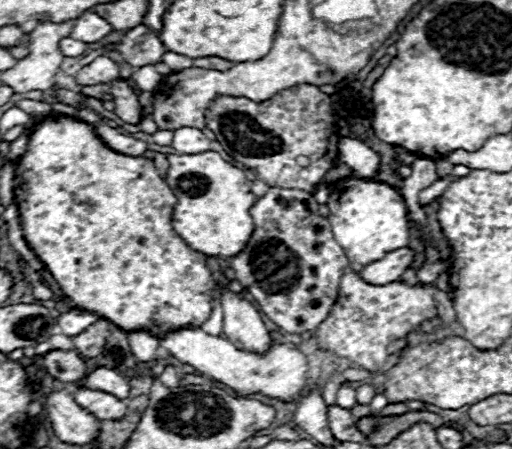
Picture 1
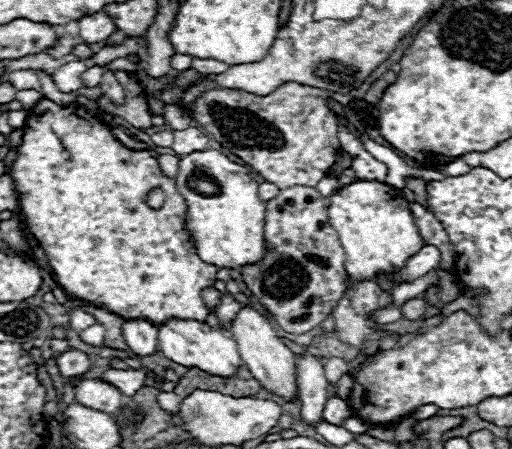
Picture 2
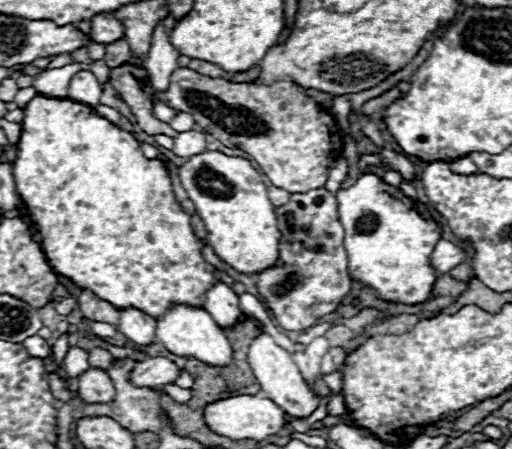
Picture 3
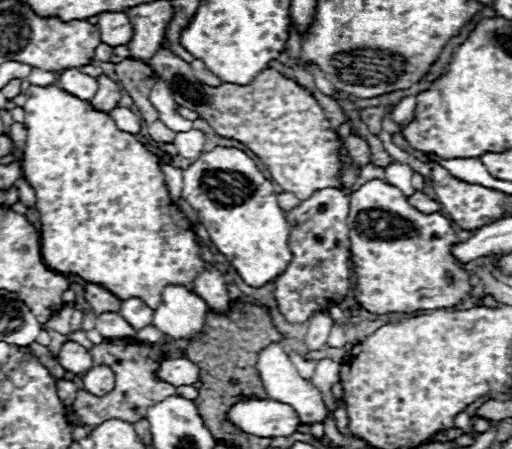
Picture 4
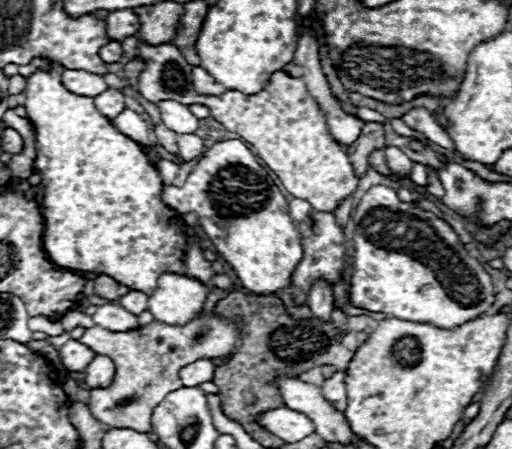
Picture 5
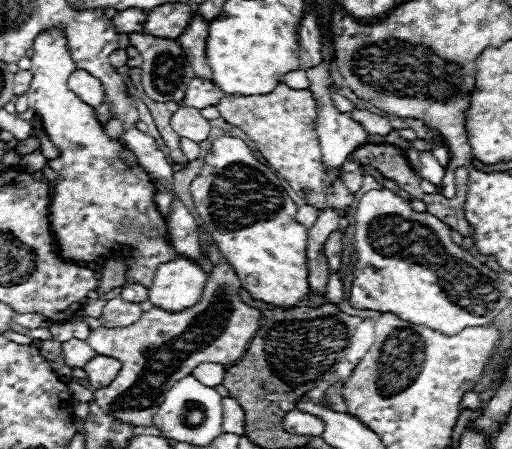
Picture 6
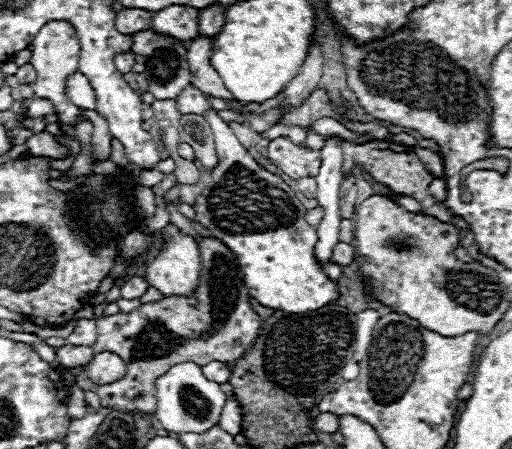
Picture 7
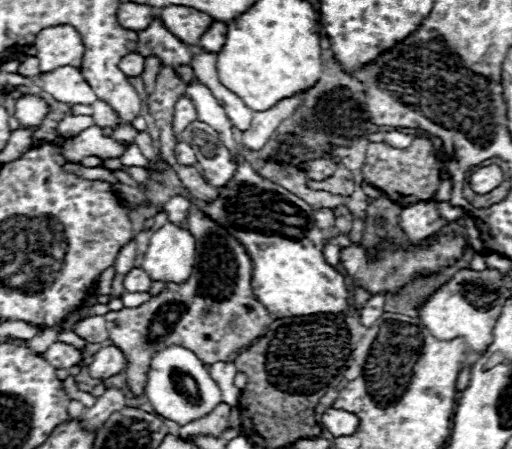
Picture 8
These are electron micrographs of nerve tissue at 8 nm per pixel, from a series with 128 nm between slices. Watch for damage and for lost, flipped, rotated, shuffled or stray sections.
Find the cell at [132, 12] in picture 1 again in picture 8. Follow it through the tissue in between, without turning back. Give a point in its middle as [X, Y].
[185, 22]

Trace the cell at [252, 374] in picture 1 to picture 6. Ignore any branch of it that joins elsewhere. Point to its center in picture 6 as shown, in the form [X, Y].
[179, 284]

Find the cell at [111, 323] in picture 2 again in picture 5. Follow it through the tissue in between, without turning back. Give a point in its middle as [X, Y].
[106, 289]

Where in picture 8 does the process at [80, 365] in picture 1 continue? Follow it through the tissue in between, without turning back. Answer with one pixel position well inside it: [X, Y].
[62, 356]

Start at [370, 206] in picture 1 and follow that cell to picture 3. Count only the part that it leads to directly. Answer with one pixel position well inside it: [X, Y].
[388, 245]

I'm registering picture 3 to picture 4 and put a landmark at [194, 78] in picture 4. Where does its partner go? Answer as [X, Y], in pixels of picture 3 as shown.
[194, 78]

